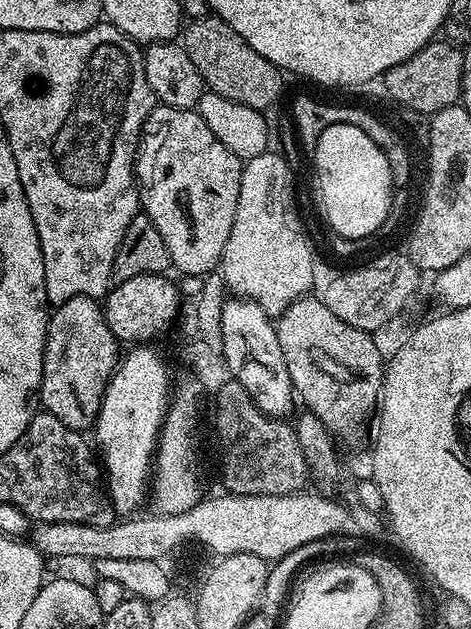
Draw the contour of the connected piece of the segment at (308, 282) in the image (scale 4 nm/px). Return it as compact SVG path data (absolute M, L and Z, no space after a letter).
M271 149L244 162L237 213L221 264L226 290L252 299L272 317L282 315L290 303L304 298L315 283L315 247L299 220L295 175L290 165L282 154L274 155Z

